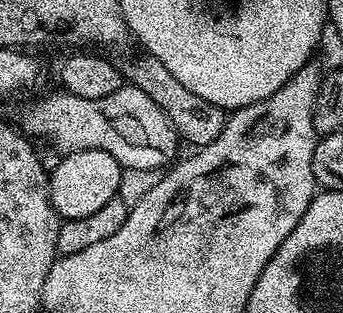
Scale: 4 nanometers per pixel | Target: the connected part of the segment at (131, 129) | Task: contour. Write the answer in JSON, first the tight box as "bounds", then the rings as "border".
{"bounds":[20,86,179,170],"border":[[[123,86],[116,90],[116,94],[108,94],[108,98],[76,98],[76,94],[71,92],[57,91],[32,101],[23,110],[20,128],[27,137],[39,136],[55,144],[62,154],[104,150],[112,154],[123,169],[162,170],[179,155],[178,131],[172,122],[168,122],[164,110],[160,110],[160,106],[156,106],[156,102],[152,102],[144,90]]]}

